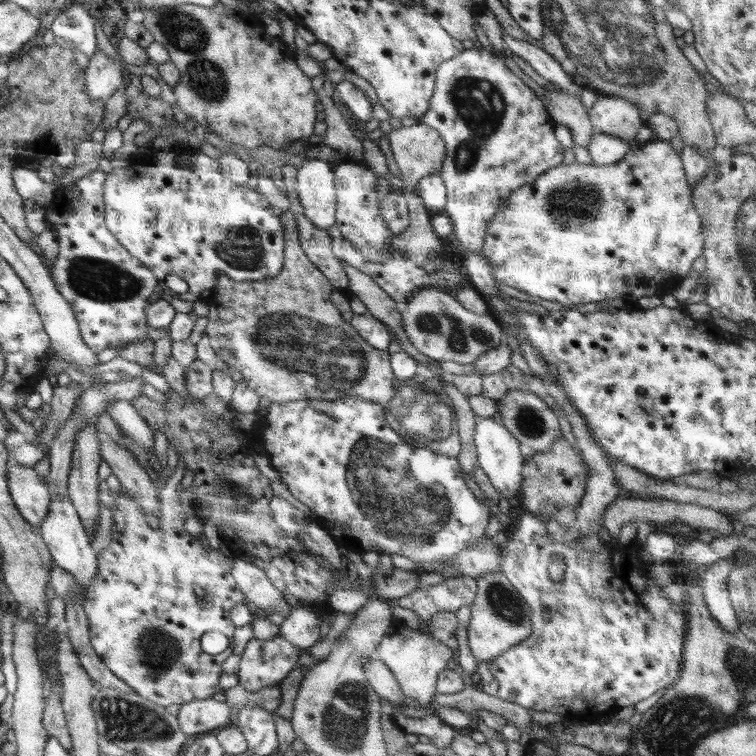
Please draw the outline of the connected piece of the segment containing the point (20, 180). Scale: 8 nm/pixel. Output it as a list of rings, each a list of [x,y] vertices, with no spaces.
[[[15,167],[13,170],[13,181],[16,191],[22,199],[35,201],[35,208],[49,206],[57,194],[54,181],[48,183],[38,175],[34,169]]]

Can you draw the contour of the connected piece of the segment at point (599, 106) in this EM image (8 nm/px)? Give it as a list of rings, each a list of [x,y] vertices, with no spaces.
[[[598,96],[589,111],[589,118],[602,133],[611,133],[634,145],[634,138],[644,125],[640,121],[640,111],[625,98]]]

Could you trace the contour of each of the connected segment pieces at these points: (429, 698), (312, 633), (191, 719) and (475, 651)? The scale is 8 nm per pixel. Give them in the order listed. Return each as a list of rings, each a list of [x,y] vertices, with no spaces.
[[[387,631],[376,648],[375,654],[396,677],[401,691],[406,697],[417,700],[423,707],[429,703],[433,704],[438,675],[446,669],[448,660],[457,654],[443,642],[419,631],[402,632],[402,634]]]
[[[291,607],[290,614],[279,627],[279,634],[300,648],[308,648],[319,641],[317,614],[309,607]]]
[[[212,697],[183,704],[177,719],[184,734],[205,734],[227,726],[231,708]]]
[[[490,572],[477,580],[477,593],[471,605],[471,619],[465,627],[468,648],[477,662],[489,662],[520,644],[532,634],[531,608],[502,572]]]

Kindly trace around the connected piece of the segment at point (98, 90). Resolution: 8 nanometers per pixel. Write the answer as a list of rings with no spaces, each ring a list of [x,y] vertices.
[[[97,49],[96,54],[89,59],[85,67],[88,94],[105,102],[123,84],[121,70],[102,50]]]

